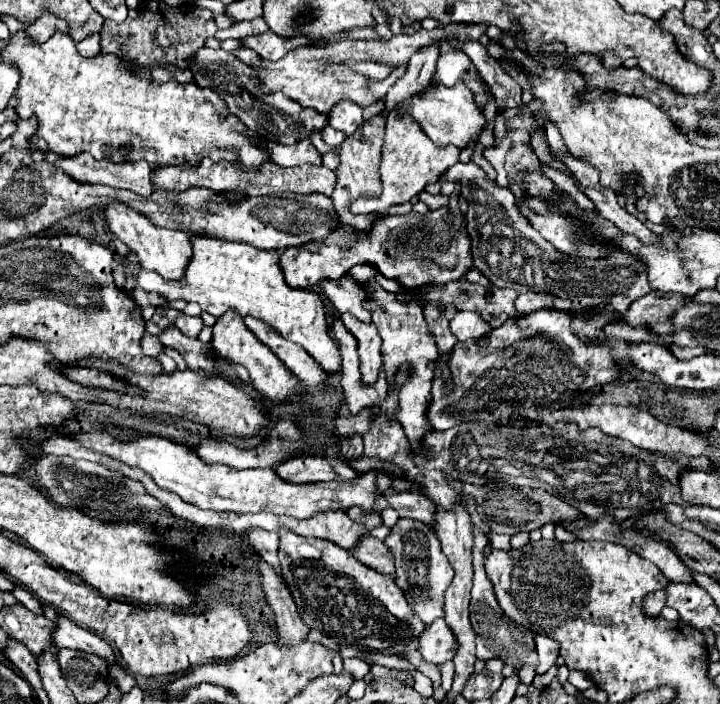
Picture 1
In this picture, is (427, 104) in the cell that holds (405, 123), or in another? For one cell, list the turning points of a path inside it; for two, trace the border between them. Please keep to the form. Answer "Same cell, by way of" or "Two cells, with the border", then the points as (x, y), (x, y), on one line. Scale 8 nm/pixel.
Two cells, with the border (411, 98), (410, 113), (421, 125), (425, 134), (435, 144), (454, 144), (462, 149)

